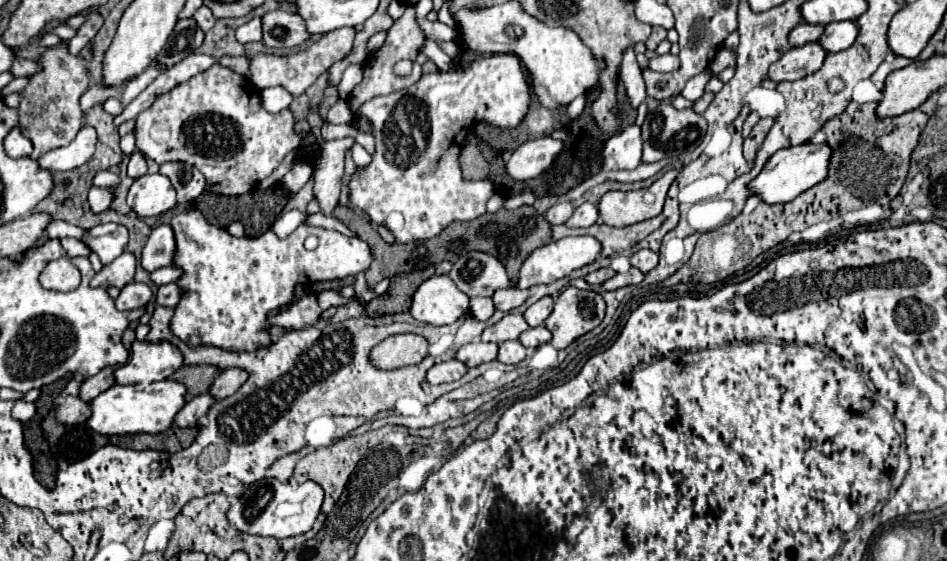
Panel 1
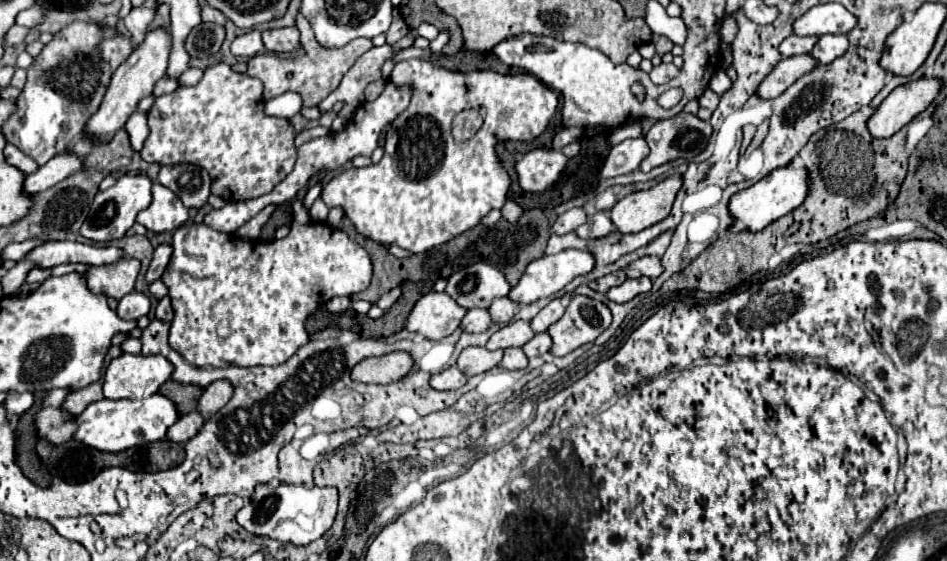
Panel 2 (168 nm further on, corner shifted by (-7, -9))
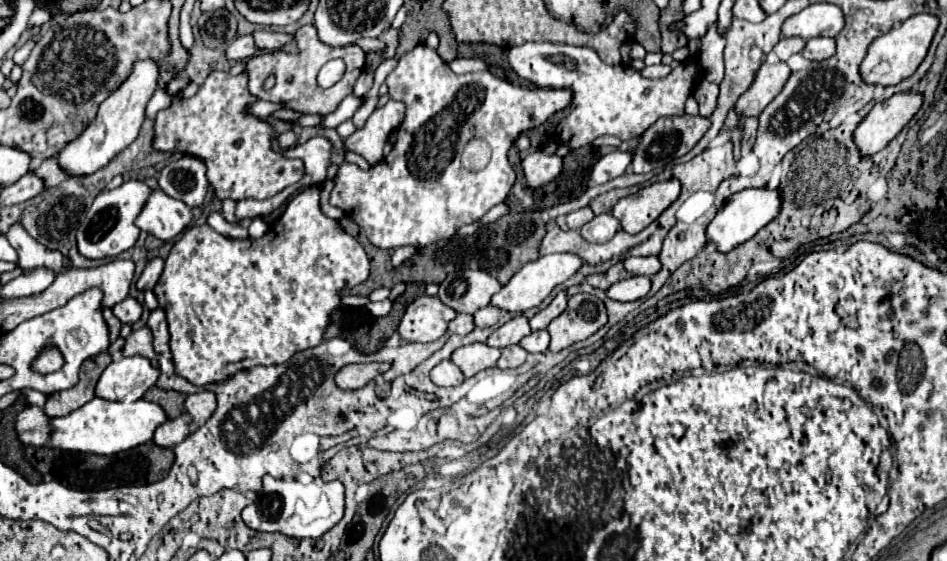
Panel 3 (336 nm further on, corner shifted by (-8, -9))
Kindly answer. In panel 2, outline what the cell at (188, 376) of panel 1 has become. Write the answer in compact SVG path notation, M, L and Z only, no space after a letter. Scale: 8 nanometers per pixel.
M165 381L157 393L169 397L175 403L177 411L183 415L183 413L191 413L197 409L197 399L203 393L203 389L193 387L193 385L181 385L177 381Z

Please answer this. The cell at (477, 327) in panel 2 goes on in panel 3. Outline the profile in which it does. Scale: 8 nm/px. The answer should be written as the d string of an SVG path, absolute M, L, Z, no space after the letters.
M458 315L454 321L450 321L448 335L458 333L458 335L468 335L474 329L474 317L472 315Z

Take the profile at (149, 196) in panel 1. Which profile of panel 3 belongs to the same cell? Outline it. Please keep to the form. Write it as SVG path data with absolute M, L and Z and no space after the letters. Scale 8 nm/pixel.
M162 189L152 191L150 199L146 201L142 213L136 219L136 225L152 233L154 237L168 241L182 233L192 221L192 211L182 201L166 195Z

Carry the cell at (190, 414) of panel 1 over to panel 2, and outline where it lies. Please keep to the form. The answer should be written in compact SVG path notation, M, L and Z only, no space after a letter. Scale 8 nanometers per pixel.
M191 411L187 415L181 415L175 425L171 425L171 429L167 429L167 439L173 443L185 443L191 437L195 437L195 433L203 427L203 417L197 411Z

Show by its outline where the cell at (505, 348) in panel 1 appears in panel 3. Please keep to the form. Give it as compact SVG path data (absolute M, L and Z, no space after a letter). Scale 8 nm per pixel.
M510 345L502 349L502 357L498 359L500 369L510 369L510 367L520 367L526 361L526 351L520 345Z

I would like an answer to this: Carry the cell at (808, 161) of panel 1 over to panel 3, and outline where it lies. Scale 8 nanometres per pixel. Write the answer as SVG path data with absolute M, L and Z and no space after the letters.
M744 189L740 193L730 195L730 199L724 203L722 209L718 209L716 217L708 225L708 243L716 243L718 251L730 251L736 245L748 241L754 237L764 225L768 225L772 219L778 217L782 205L782 191L780 189Z

